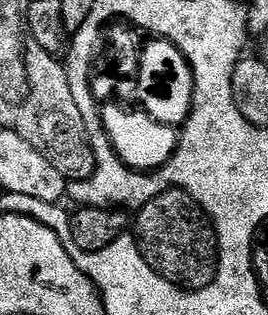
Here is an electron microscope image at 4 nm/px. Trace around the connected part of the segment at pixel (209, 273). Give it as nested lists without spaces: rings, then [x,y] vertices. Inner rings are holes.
[[[166,190],[138,207],[133,237],[141,256],[166,282],[188,292],[214,287],[219,271],[219,241],[207,213],[183,190]]]

